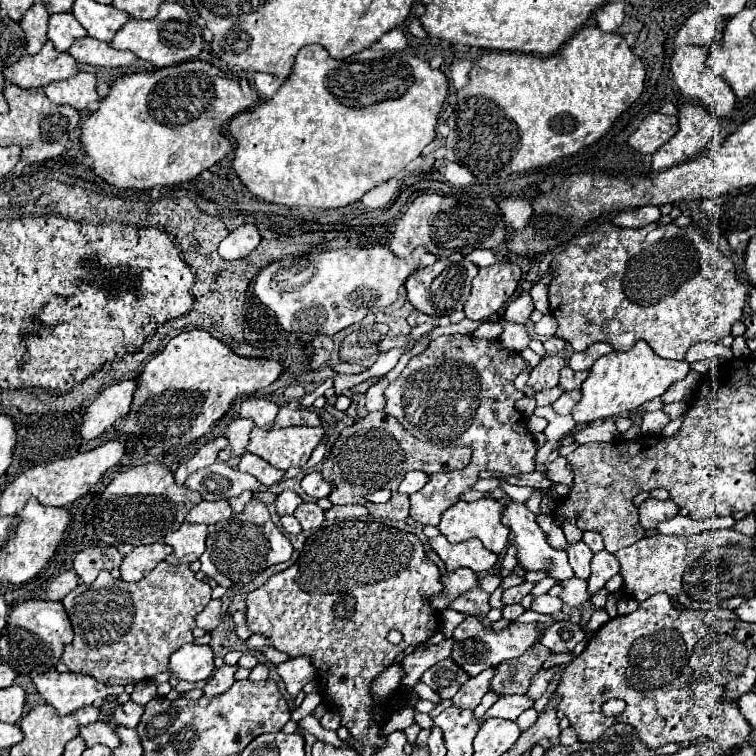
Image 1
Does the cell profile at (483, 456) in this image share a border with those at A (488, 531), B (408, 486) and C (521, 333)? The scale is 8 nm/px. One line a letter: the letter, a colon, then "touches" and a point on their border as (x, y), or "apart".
A: touches (445, 510)
B: touches (422, 487)
C: touches (508, 348)

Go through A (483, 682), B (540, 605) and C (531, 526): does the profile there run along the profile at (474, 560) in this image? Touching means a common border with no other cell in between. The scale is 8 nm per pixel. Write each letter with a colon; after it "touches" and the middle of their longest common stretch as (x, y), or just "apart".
A: apart
B: apart
C: apart

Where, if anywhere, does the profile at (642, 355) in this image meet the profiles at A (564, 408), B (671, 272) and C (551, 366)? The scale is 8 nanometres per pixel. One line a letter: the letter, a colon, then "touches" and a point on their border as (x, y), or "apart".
A: touches (578, 402)
B: touches (652, 350)
C: apart

